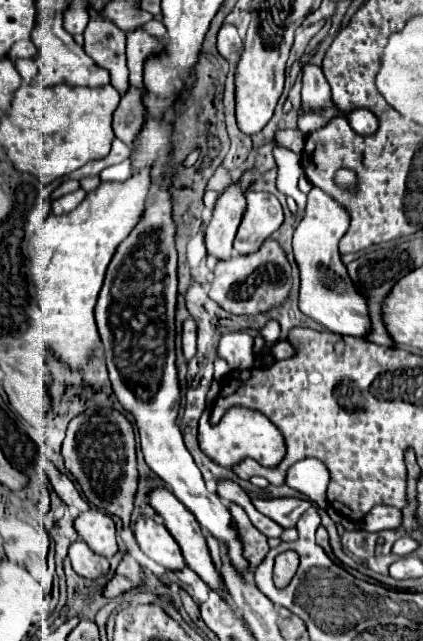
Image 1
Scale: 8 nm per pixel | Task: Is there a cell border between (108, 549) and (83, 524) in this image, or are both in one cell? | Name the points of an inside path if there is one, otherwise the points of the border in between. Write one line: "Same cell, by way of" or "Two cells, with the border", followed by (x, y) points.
Same cell, by way of (95, 537)

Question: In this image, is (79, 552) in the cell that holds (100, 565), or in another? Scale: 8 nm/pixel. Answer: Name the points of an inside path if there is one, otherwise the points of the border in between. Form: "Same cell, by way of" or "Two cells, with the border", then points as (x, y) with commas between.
Same cell, by way of (88, 563)

